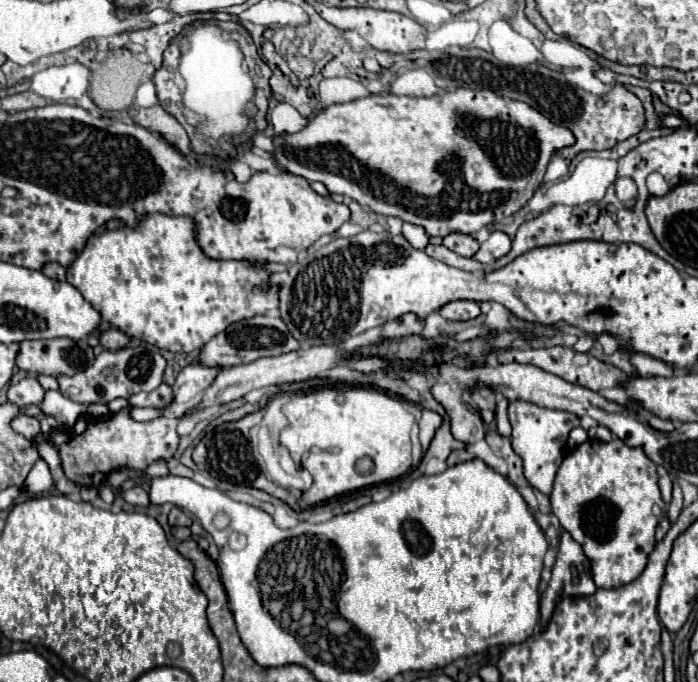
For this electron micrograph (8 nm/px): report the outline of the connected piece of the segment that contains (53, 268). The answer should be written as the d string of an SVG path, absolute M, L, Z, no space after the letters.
M47 262L47 264L41 268L41 272L43 272L45 276L55 278L55 280L65 280L65 268L63 268L61 264L57 264L57 262Z

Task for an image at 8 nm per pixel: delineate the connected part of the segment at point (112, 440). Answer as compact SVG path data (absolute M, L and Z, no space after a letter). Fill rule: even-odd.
M131 406L113 416L107 416L105 420L97 420L97 424L87 422L87 418L81 418L73 426L73 430L57 430L49 436L49 440L61 454L63 468L69 480L79 486L101 486L107 480L109 472L115 468L145 470L155 460L169 462L173 458L179 446L179 436L175 432L179 420L159 416L149 422L135 422L131 420L129 410Z

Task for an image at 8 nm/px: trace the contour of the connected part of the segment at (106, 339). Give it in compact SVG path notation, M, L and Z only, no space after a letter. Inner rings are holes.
M117 328L105 330L105 332L99 336L99 340L101 340L101 344L103 344L105 348L109 348L109 350L119 350L119 348L125 348L125 346L131 342L131 338L129 338L125 332L117 330Z

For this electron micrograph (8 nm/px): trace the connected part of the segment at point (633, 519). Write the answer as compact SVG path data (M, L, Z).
M617 436L609 444L597 440L577 446L559 466L555 486L551 492L553 514L559 518L561 526L571 534L575 542L581 544L585 556L591 560L593 580L597 588L619 588L633 582L645 568L649 552L655 548L655 528L665 514L665 502L659 492L657 466L641 452L641 448L631 448Z

